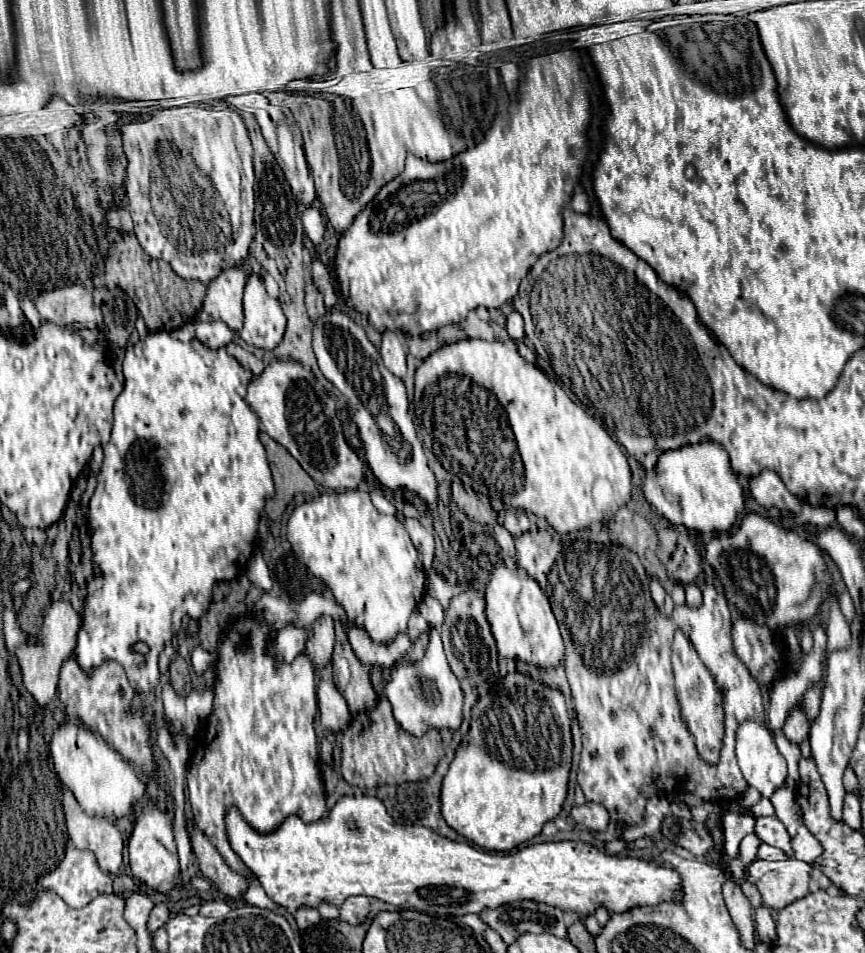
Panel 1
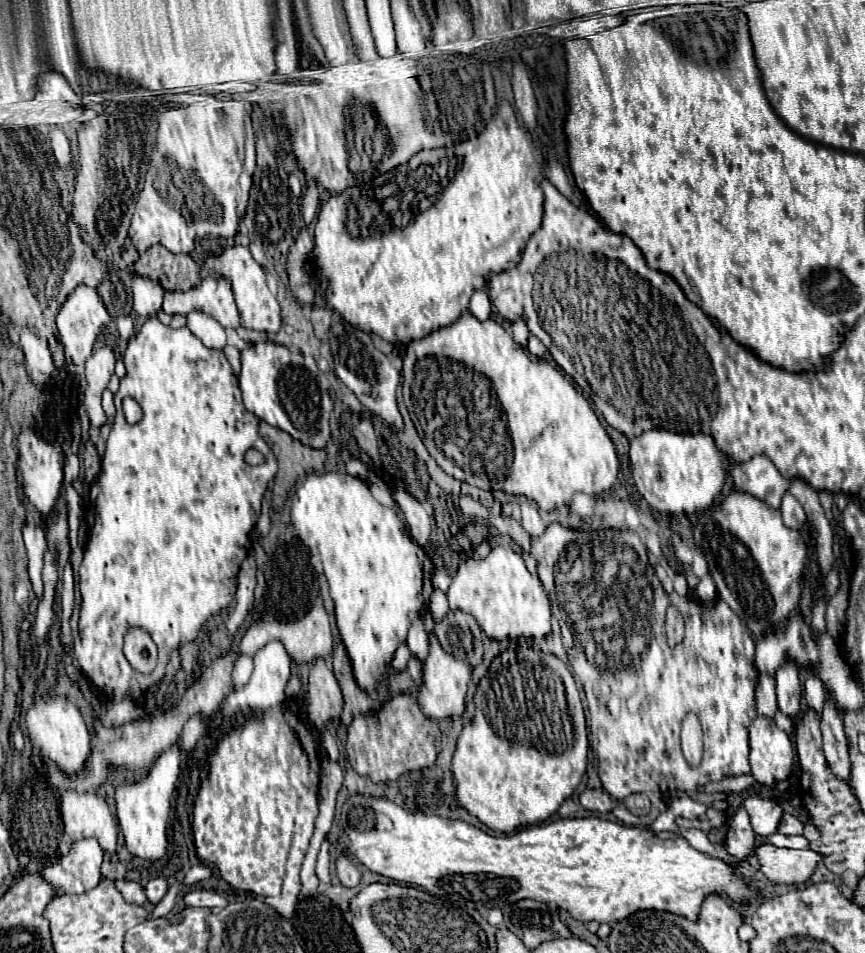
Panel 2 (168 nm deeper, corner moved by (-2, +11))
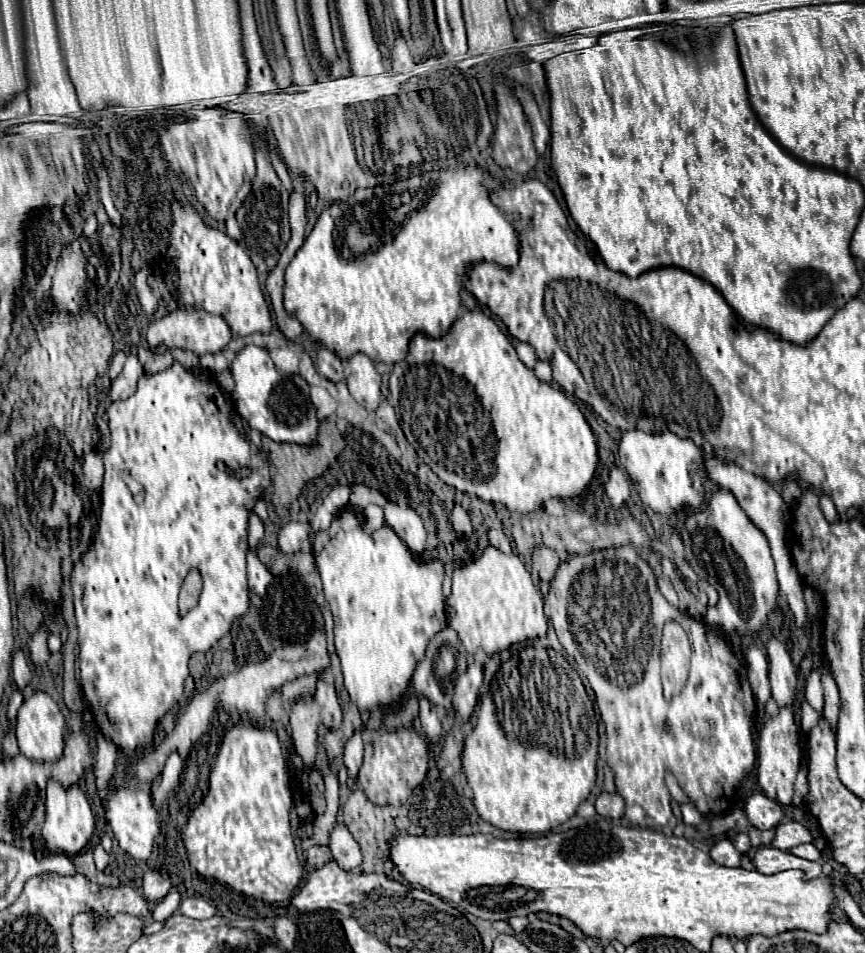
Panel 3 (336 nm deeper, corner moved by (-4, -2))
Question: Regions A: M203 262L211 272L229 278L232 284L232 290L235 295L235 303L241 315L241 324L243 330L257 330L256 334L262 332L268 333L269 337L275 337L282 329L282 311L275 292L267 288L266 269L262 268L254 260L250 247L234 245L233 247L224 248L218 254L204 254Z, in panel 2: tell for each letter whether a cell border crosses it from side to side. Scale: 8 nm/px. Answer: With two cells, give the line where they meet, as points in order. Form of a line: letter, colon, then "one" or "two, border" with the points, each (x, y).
A: one

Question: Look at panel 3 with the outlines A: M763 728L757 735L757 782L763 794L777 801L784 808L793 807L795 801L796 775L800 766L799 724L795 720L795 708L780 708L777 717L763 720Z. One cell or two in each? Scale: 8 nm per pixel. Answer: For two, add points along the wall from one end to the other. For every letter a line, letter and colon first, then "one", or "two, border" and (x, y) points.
A: one

